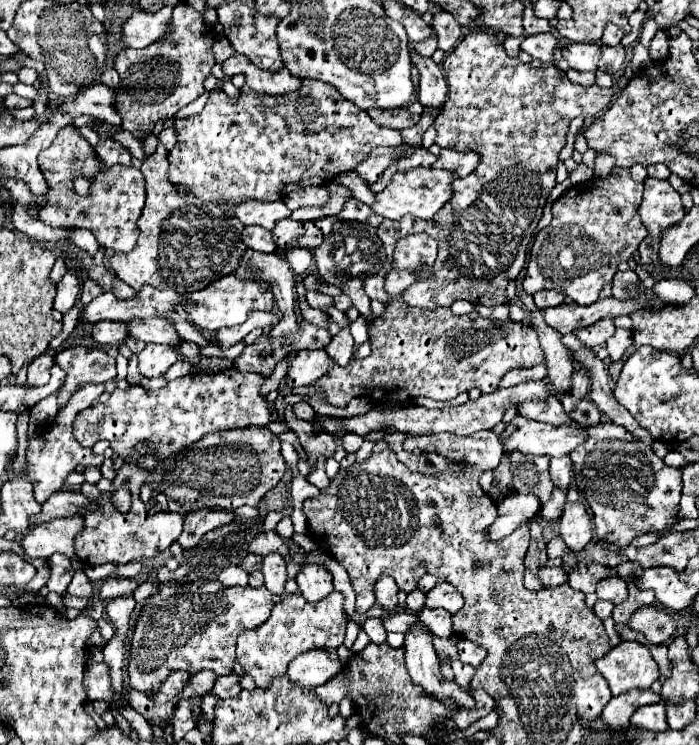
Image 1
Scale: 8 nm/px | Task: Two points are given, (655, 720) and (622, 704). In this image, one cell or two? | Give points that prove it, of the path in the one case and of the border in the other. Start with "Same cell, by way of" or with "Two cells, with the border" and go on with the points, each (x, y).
Two cells, with the border (630, 725), (631, 717), (633, 716), (633, 713), (636, 710), (639, 710), (639, 707), (644, 707), (645, 705), (650, 705), (651, 703), (662, 702)

